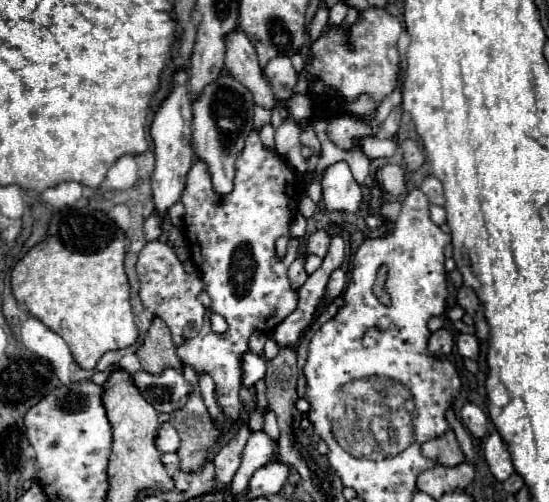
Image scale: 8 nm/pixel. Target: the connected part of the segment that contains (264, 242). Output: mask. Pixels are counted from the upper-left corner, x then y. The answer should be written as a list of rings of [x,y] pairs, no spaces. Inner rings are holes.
[[[257,130],[249,132],[245,148],[237,154],[235,168],[233,190],[229,194],[219,194],[213,190],[207,164],[195,158],[181,194],[185,206],[185,232],[191,242],[187,246],[195,256],[191,260],[203,276],[205,292],[211,298],[211,312],[225,318],[227,332],[215,334],[211,322],[205,320],[201,332],[177,348],[177,356],[183,364],[193,366],[197,374],[207,372],[213,376],[217,384],[217,402],[229,422],[237,420],[241,412],[241,354],[249,350],[247,340],[251,332],[273,332],[273,328],[297,306],[297,292],[289,284],[287,270],[299,256],[299,240],[291,238],[289,232],[299,198],[295,172],[287,168],[275,148],[261,142]],[[279,236],[289,238],[287,256],[283,260],[275,256],[275,240]]]

